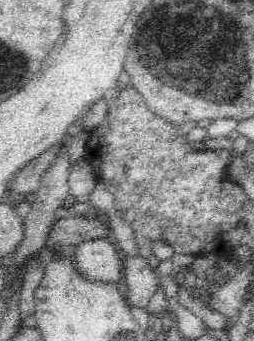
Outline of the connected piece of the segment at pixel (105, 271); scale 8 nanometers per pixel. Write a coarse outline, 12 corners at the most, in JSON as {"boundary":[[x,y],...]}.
{"boundary":[[111,238],[79,243],[70,260],[84,280],[122,286]]}

